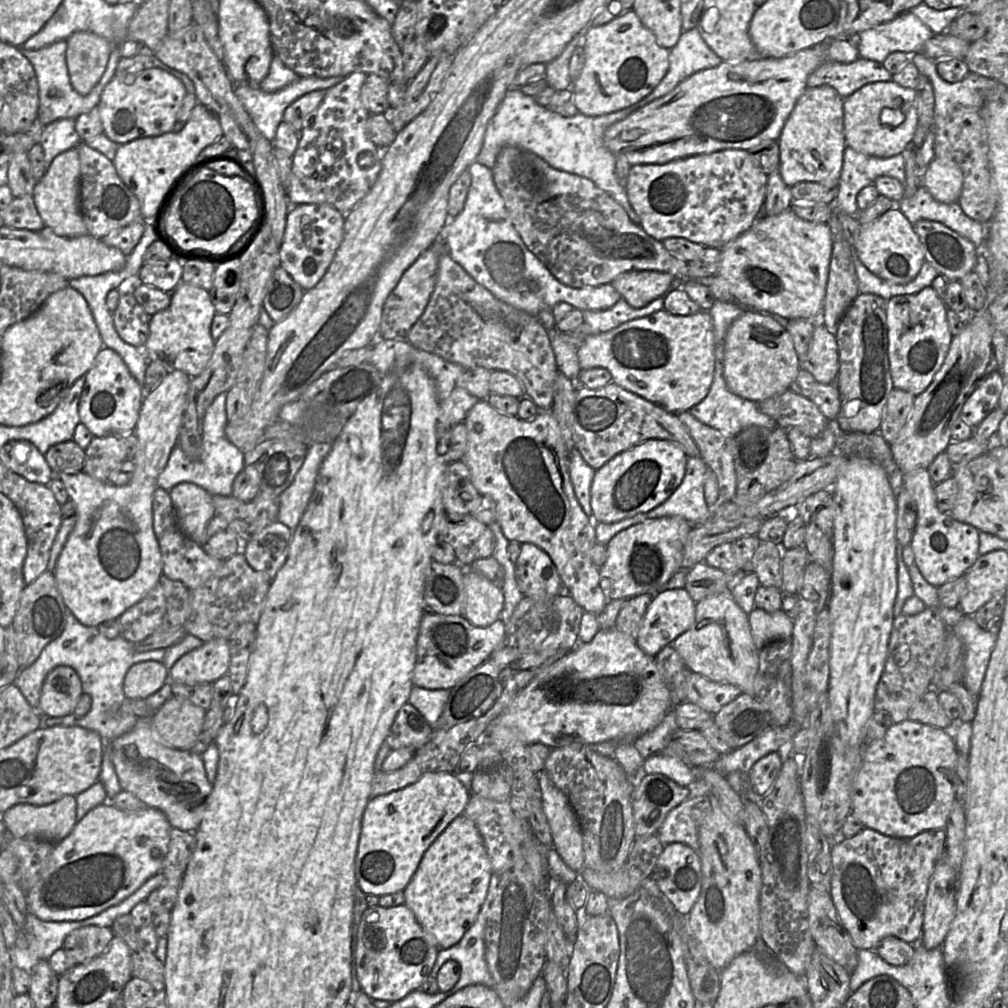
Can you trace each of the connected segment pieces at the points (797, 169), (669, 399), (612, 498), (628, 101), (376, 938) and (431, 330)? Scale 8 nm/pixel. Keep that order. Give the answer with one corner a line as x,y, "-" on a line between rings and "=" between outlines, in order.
829,85
807,87
795,104
778,139
779,172
786,185
818,182
839,189
844,151
847,147
843,127
843,98
=
659,310
649,316
637,318
623,323
613,330
590,335
579,347
578,359
581,370
592,368
606,368
612,375
613,383
616,383
627,391
630,391
649,402
664,407
669,412
679,413
683,411
689,411
692,407
699,404
708,395
713,382
715,368
715,336
713,319
711,314
705,310
700,310
699,312
688,316
672,315
666,310
=
651,439
626,450
595,472
591,487
594,523
614,523
647,513
664,503
680,486
688,455
678,444
=
629,10
602,26
589,25
583,33
585,63
580,76
572,83
574,104
578,112
596,117
629,107
649,95
669,69
670,50
660,46
633,10
=
407,904
368,906
357,933
356,976
361,991
371,999
391,1003
404,998
428,978
439,949
=
444,252
439,258
435,288
423,314
407,334
407,340
419,349
436,354
466,369
487,368
509,372
521,381
525,396
529,397
540,411
548,411
552,408
558,368
551,345
550,332
537,316
496,298
455,262
449,252

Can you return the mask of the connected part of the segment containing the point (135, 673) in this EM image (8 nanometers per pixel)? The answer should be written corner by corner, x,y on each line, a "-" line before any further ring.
139,662
127,671
123,680
123,692
128,699
146,699
166,683
169,683
168,669
162,662

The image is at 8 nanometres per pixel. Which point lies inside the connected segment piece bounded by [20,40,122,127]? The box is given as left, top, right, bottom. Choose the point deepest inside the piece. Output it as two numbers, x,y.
57,99

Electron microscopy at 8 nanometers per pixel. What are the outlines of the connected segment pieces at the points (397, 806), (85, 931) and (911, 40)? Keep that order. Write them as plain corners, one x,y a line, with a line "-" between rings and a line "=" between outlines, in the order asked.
436,771
424,773
404,788
371,797
364,810
356,856
356,877
361,889
378,896
404,890
425,851
458,815
464,813
470,795
470,790
456,777
455,772
=
85,926
70,932
64,939
61,949
78,965
101,955
112,938
110,928
=
911,11
901,13
893,20
858,33
861,43
858,47
859,57
882,63
893,52
906,54
921,53
924,43
935,34

